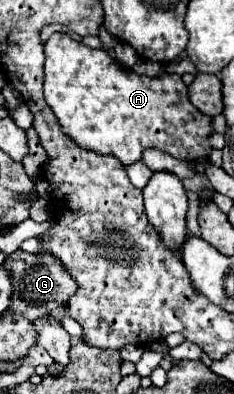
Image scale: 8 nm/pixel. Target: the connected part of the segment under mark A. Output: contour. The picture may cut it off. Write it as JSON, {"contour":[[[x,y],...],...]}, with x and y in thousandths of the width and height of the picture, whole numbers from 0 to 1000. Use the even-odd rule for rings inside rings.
{"contour":[[[235,81],[192,107],[192,208],[184,208],[192,259],[226,279],[261,330],[295,345],[338,376],[397,381],[432,396],[491,396],[526,421],[577,416],[603,406],[611,381],[671,376],[739,401],[833,411],[850,401],[893,401],[910,371],[893,345],[910,330],[910,299],[868,294],[842,274],[816,279],[799,244],[799,218],[765,188],[697,188],[671,198],[585,193],[568,178],[526,178],[491,162],[449,127],[389,127],[346,107],[303,102],[278,86]]]}

